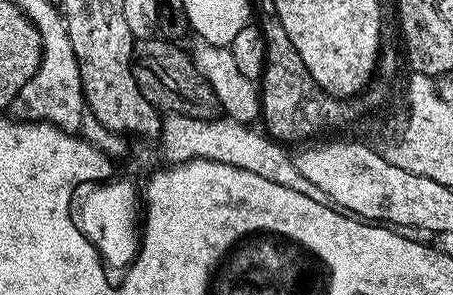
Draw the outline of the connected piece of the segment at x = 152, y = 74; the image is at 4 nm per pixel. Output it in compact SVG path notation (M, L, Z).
M163 38L139 39L134 45L134 77L136 82L140 86L144 98L148 98L150 105L157 108L159 113L209 120L215 115L216 109L219 107L218 99L214 97L209 82L194 67L191 55L178 47L180 46L177 43Z

